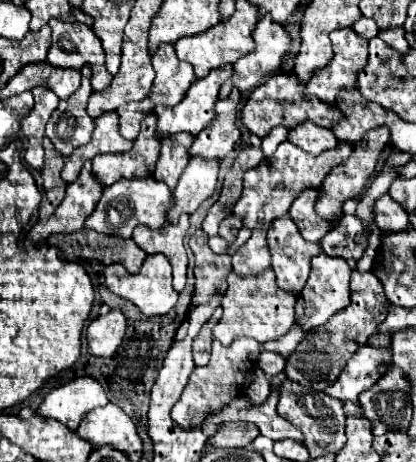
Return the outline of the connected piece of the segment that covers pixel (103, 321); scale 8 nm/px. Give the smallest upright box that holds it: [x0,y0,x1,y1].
[86,309,128,357]

